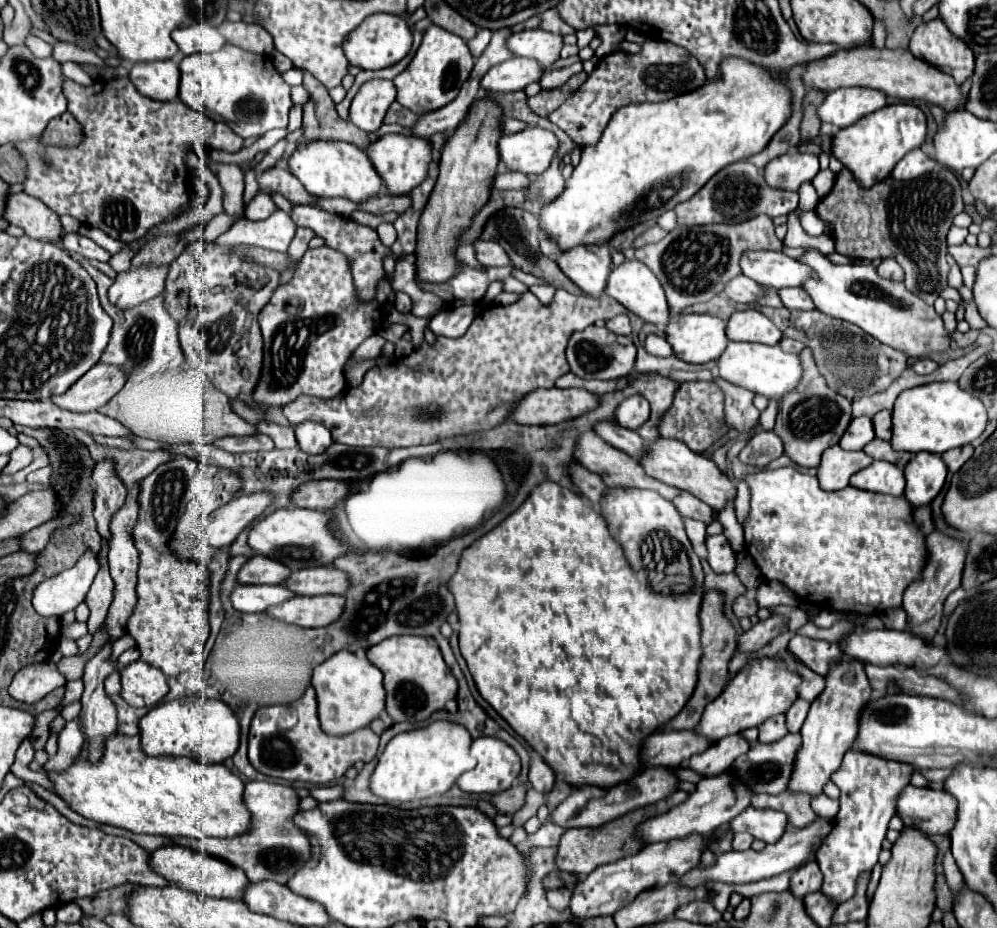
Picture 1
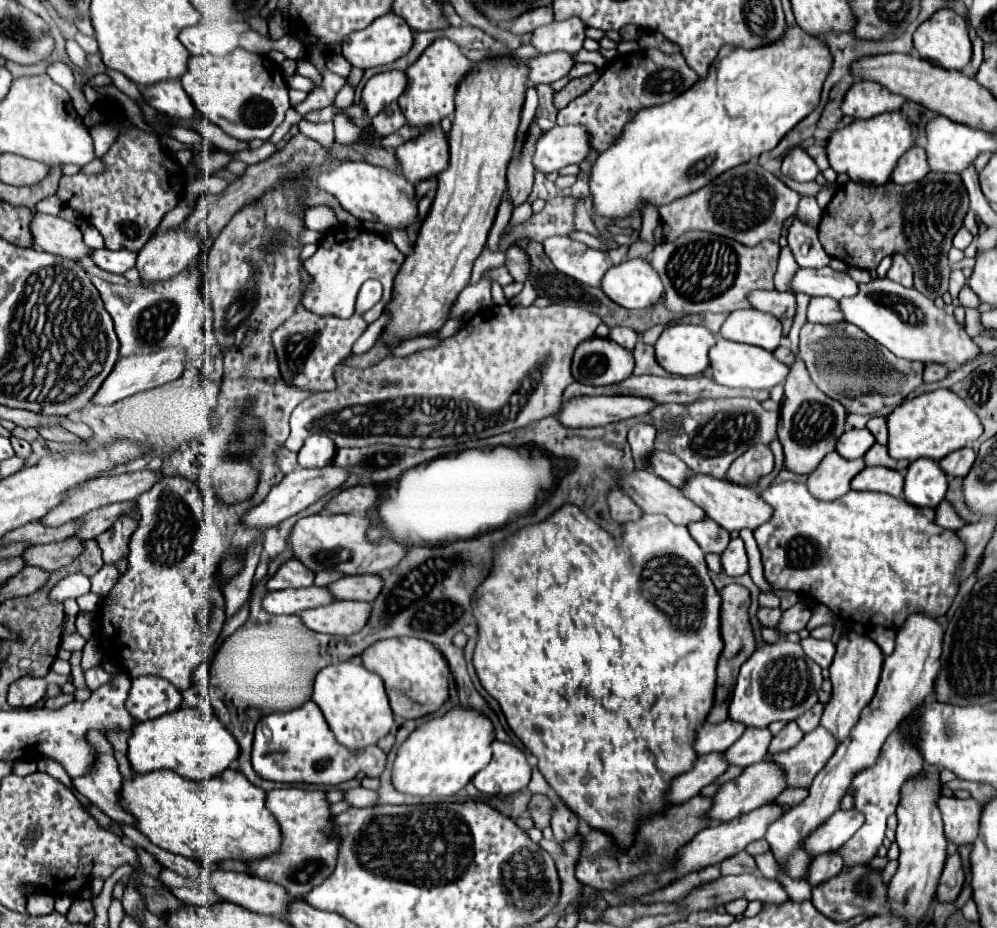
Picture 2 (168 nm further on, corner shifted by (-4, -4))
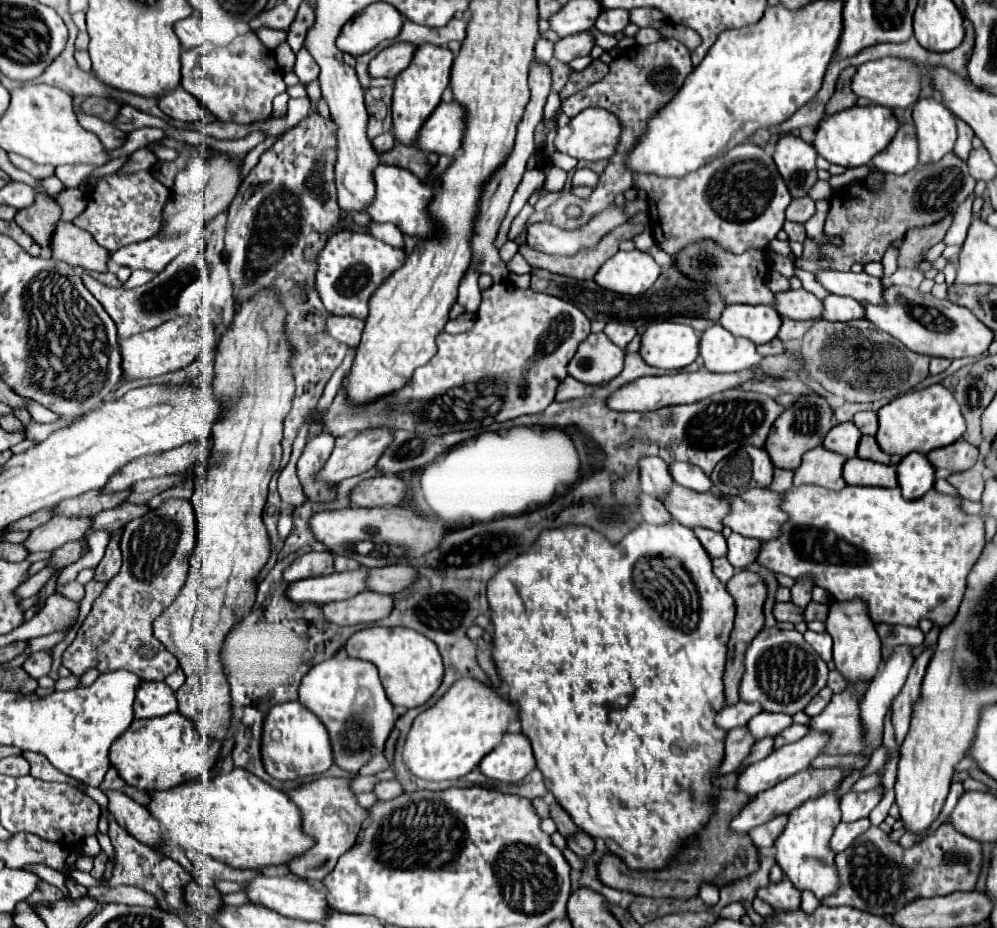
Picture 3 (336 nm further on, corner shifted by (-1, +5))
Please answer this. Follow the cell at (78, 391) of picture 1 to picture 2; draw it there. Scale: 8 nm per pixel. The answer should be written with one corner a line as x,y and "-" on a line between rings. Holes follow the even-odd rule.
169,347
169,349
161,349
161,351
153,351
153,353
143,353
143,355
119,357
119,361
115,363
115,369
105,379
105,383
99,389
99,393
93,397
93,403
95,405
111,405
111,403
115,403
115,401
119,401
123,397
129,397
129,395
135,395
139,391
147,391
147,389
159,387
163,383
175,381
185,371
187,359
189,359
189,355
181,347

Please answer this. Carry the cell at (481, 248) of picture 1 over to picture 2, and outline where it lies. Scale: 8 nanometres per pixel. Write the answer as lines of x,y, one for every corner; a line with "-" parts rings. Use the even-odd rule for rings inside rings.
511,247
507,249
507,267
509,273
513,275
515,281
525,281
525,277
529,275
529,255
525,253
525,249
521,247

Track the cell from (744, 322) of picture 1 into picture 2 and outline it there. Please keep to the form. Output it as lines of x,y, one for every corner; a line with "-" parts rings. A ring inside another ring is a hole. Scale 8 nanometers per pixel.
757,309
733,311
721,325
719,335
729,341
775,351
781,341
781,321

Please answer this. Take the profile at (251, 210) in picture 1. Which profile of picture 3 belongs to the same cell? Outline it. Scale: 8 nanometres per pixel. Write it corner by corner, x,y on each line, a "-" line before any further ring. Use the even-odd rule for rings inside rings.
340,232
332,236
326,242
326,246
318,252
314,286
318,288
318,296
330,314
338,316
348,314
364,320
372,292
386,276
390,276
396,268
400,268
404,260
406,252
400,248
392,248
362,232

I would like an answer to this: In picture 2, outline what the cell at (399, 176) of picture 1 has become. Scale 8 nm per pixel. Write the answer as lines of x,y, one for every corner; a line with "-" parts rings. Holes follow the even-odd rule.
441,125
429,127
425,133
417,135
415,139
403,143
397,149
397,159
399,159
399,171
411,181
411,183
419,183
421,179
429,179
439,175
443,169
447,169
449,165
449,143
447,143
447,135
443,133

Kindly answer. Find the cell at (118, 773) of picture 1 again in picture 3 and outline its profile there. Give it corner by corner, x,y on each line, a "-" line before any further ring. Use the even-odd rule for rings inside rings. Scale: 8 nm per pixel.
234,768
232,772
216,774
210,780
196,780
196,782
184,782
170,790
156,790
150,792
148,802
150,814
160,822
162,836
166,842
172,842
184,850
196,850
200,854
208,854
214,860
220,860
224,864
230,864
232,868
250,868
256,870
260,866
268,864
284,864
286,860
292,860
294,856
306,852
314,840
302,832
302,820
300,812
290,798
268,786
266,782
258,780
258,776
250,772
242,772
242,768

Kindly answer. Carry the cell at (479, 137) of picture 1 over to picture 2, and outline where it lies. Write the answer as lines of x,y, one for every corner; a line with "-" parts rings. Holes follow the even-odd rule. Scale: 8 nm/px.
515,57
481,61
473,67
473,73
469,73
471,77
461,81
461,85
457,87
455,117
449,131
449,151
451,151
449,167
439,175
437,195
433,199
429,215
421,223
417,241
413,245
413,255
403,261
395,277
393,297
385,307
391,321
385,325
381,333
381,339
385,343
409,341
439,331
449,319
449,313
459,293
469,285
471,267
487,243
487,233
495,221
495,213
503,199
503,193
507,191
505,171
515,149
521,109
525,101
525,89
529,81
529,75
525,73
525,65
517,65
517,61
519,59

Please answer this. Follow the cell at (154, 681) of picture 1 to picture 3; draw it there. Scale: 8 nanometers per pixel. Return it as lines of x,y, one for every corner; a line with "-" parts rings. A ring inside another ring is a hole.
144,680
136,690
134,716
136,718
154,718
164,716
176,710
176,694
168,688
166,682

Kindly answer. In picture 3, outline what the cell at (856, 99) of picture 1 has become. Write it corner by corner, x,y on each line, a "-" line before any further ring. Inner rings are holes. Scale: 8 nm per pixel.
886,58
886,60
874,60
874,62
862,64
854,74
850,88
858,98
866,98
874,104
888,106
888,108
906,108
918,100
920,82
922,82
920,70
912,60

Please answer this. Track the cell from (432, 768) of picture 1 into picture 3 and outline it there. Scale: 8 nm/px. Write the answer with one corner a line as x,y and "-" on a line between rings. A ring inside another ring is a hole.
462,678
434,706
416,716
404,742
404,764
422,780
458,780
496,748
512,720
516,720
516,710
508,700
478,680

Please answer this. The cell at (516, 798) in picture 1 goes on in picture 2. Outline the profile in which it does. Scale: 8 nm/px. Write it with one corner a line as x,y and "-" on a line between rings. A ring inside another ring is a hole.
533,795
531,803
529,803
529,815
533,817
535,827
539,827
539,829
549,827
549,813
553,813
551,799
545,795

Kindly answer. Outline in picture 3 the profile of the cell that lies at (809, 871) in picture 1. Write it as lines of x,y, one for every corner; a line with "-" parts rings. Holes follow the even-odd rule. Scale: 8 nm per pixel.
862,818
858,822
850,822
850,824
838,824
836,830
834,830
834,836
830,838
830,850
834,854
840,854
844,852
852,842
854,838
858,838
862,832
866,832
870,826
870,820
868,818

